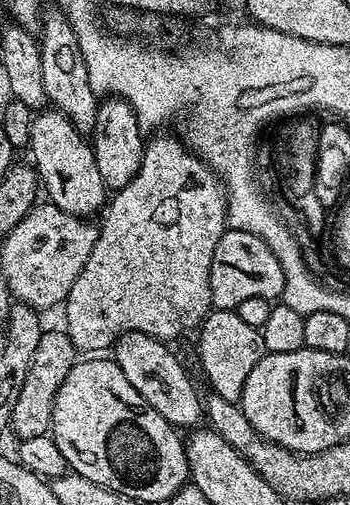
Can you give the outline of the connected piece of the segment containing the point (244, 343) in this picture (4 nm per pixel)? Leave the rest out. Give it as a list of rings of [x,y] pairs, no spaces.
[[[212,309],[198,327],[198,334],[199,366],[211,385],[210,393],[221,396],[221,400],[238,403],[245,388],[245,380],[249,380],[249,372],[257,368],[265,353],[261,331],[245,324],[245,320],[241,320],[239,313],[234,310]]]

